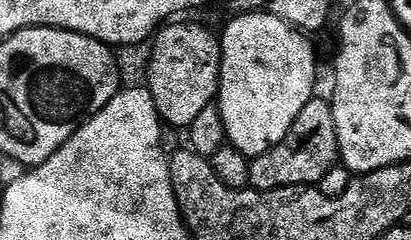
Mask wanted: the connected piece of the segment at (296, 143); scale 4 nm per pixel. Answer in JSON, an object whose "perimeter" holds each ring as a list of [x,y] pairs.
{"perimeter":[[[312,98],[307,103],[287,137],[278,146],[251,160],[250,187],[258,192],[268,192],[278,188],[317,186],[321,178],[325,178],[325,174],[336,167],[339,160],[339,135],[331,109],[332,101],[319,99]]]}

